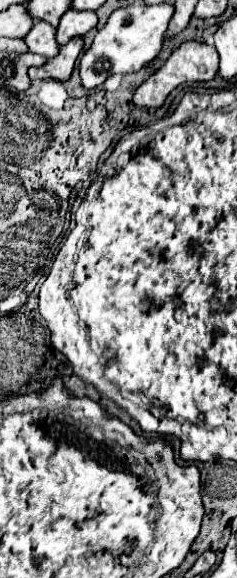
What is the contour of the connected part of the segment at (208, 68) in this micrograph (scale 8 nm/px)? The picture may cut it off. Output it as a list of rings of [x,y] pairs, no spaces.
[[[183,42],[177,50],[173,50],[173,54],[167,58],[167,62],[135,90],[133,104],[139,108],[159,108],[159,106],[163,106],[165,98],[177,86],[181,86],[185,82],[207,82],[207,80],[215,78],[217,62],[219,62],[219,56],[213,46],[203,44],[203,42]]]

